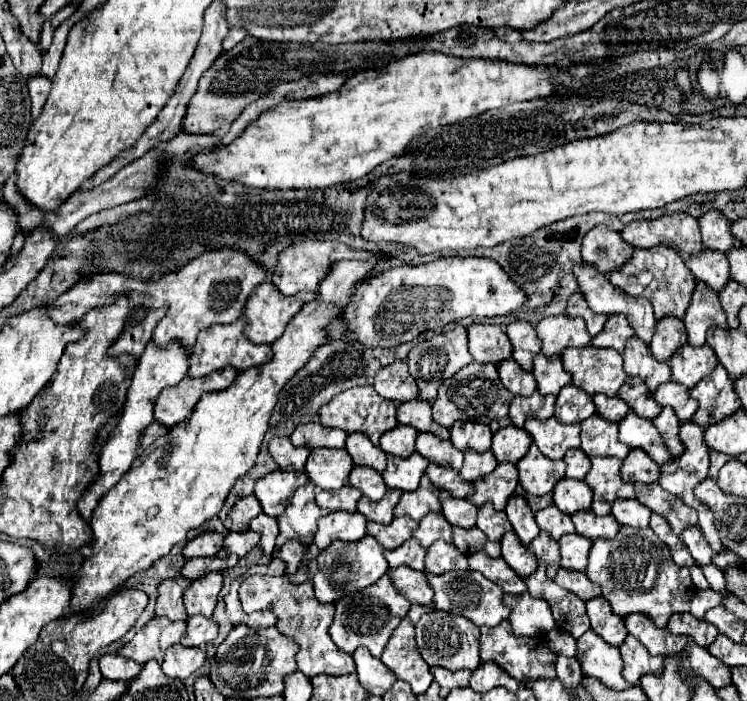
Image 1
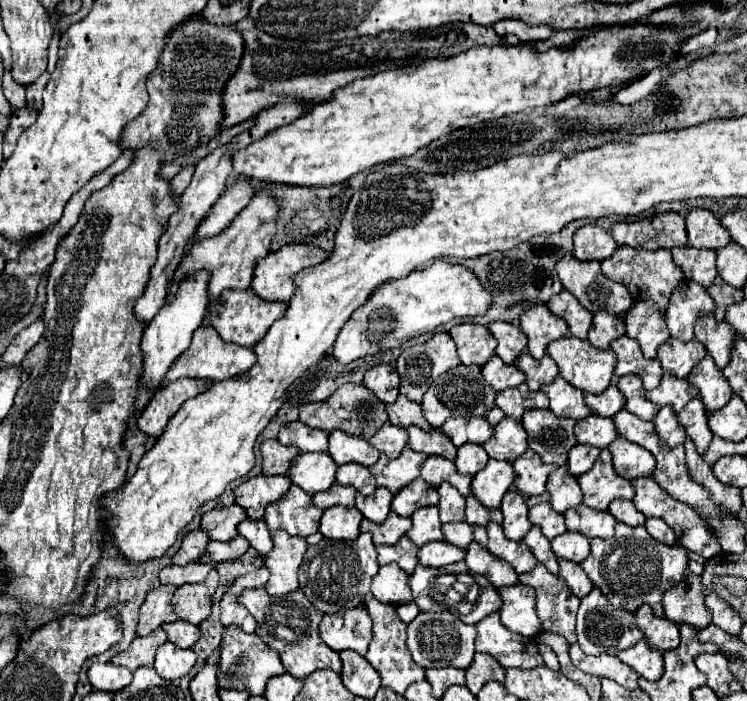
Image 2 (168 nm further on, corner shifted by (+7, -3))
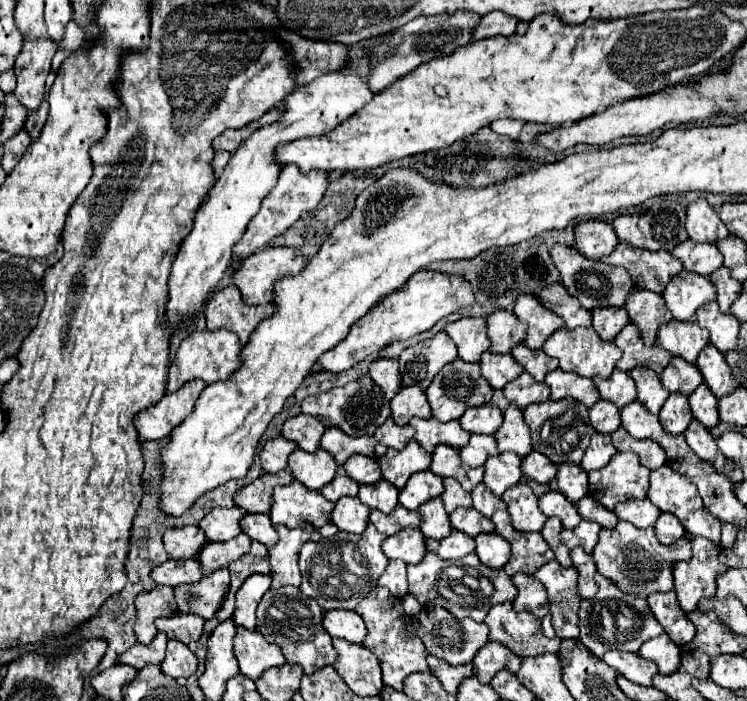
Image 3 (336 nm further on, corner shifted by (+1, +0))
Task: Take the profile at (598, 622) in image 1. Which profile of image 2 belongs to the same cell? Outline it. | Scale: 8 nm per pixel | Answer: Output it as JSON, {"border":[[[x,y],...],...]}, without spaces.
{"border":[[[594,586],[592,592],[584,600],[580,600],[580,608],[578,608],[578,616],[576,616],[576,632],[578,632],[578,646],[584,650],[584,654],[618,656],[618,652],[634,646],[636,642],[640,642],[644,638],[644,634],[640,634],[636,622],[634,622],[634,614],[628,610],[608,608],[608,600],[604,598],[604,594],[600,594],[598,586]]]}

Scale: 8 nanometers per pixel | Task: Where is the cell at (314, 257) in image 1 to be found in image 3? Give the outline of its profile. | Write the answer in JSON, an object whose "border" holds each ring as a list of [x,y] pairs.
{"border":[[[266,247],[256,255],[244,259],[242,267],[234,273],[234,283],[242,291],[242,297],[252,305],[264,305],[274,301],[274,283],[286,275],[298,275],[306,267],[306,257],[294,247]]]}

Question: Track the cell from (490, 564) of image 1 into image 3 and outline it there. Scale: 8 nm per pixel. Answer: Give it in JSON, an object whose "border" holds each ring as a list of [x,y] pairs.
{"border":[[[482,533],[476,537],[476,555],[490,569],[502,569],[510,557],[510,545],[496,533]]]}

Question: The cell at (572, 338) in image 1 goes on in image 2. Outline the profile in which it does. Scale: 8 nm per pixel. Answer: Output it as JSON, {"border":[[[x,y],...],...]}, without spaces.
{"border":[[[532,306],[520,316],[520,328],[528,336],[528,352],[534,358],[546,354],[548,342],[568,336],[568,324],[562,318],[552,316],[546,306]]]}

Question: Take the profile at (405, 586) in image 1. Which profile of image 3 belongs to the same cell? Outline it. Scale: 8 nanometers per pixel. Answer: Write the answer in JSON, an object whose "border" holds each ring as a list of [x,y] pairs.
{"border":[[[390,561],[382,577],[378,579],[378,585],[386,587],[394,597],[408,595],[408,581],[406,581],[406,563],[404,561]]]}

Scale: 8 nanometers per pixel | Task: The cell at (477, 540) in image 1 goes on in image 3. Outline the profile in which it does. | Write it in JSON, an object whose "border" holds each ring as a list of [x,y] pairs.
{"border":[[[458,509],[450,515],[450,523],[454,529],[466,533],[468,537],[476,537],[478,533],[492,533],[495,525],[491,519],[482,517],[474,509]]]}

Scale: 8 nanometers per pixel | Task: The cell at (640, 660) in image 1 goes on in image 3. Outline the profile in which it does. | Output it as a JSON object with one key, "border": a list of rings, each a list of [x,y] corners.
{"border":[[[666,633],[642,643],[638,655],[642,655],[642,659],[656,663],[658,673],[664,675],[674,673],[680,667],[680,647],[676,643],[670,643],[670,637]]]}

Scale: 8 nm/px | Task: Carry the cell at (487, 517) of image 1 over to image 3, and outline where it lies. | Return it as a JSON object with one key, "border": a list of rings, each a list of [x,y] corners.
{"border":[[[480,483],[480,485],[476,485],[474,487],[474,491],[472,491],[472,507],[476,509],[476,511],[480,511],[484,517],[492,517],[494,515],[494,511],[498,511],[498,509],[506,509],[506,503],[502,503],[502,499],[498,499],[498,497],[494,497],[494,495],[490,495],[490,491],[486,489],[486,485],[484,483]]]}

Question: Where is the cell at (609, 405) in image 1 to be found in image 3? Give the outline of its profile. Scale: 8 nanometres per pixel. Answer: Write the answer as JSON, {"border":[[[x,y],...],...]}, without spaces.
{"border":[[[614,371],[610,379],[598,379],[594,377],[594,383],[598,387],[598,393],[602,399],[618,405],[618,407],[624,407],[632,401],[636,401],[636,387],[634,387],[634,379],[624,373],[624,371]]]}

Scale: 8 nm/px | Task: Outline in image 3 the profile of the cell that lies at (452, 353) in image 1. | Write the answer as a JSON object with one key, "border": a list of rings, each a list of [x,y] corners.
{"border":[[[440,331],[436,337],[420,341],[402,351],[398,357],[402,385],[418,385],[422,391],[426,391],[434,375],[454,359],[458,359],[456,345],[446,335],[446,331]]]}

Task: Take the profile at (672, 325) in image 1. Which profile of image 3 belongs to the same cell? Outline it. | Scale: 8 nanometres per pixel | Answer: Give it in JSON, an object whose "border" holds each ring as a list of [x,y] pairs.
{"border":[[[634,287],[634,291],[626,299],[624,309],[630,315],[630,321],[638,327],[644,345],[648,345],[648,347],[652,347],[656,343],[658,329],[672,321],[672,315],[666,309],[662,295],[658,295],[654,291]]]}

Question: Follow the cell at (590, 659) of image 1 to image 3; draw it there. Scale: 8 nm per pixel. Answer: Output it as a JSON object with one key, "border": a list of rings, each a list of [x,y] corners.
{"border":[[[608,651],[602,661],[606,661],[612,669],[616,669],[622,677],[626,677],[632,683],[638,685],[652,685],[652,677],[658,673],[654,663],[644,661],[636,653],[626,653],[626,651]]]}

